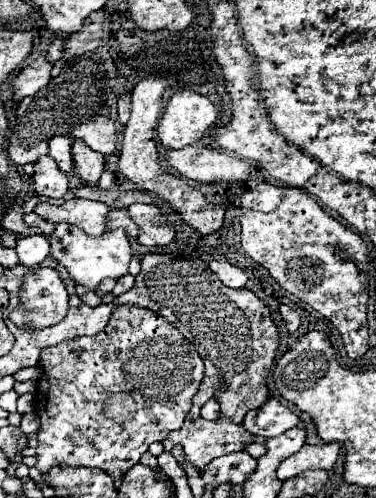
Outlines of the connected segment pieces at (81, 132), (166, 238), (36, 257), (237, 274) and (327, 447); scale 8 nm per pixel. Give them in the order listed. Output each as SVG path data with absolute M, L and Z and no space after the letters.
M94 116L88 124L80 124L72 132L66 134L68 138L84 140L92 150L100 154L114 154L116 152L116 126L106 116Z
M132 204L128 208L130 218L138 224L138 244L142 246L164 246L174 238L174 228L170 224L160 224L162 214L152 204Z
M40 234L24 236L24 238L16 240L14 250L20 258L20 264L24 264L28 268L34 268L50 254L50 242L48 242L46 236L40 236Z
M214 260L214 262L210 262L210 270L220 278L220 282L222 284L226 284L228 288L242 288L244 284L246 284L246 274L240 270L240 268L236 268L236 266L232 266L230 262L226 262L226 260Z
M336 442L332 444L322 444L322 446L302 446L296 454L288 456L286 460L280 462L278 466L278 478L280 480L288 480L304 470L330 470L338 458L338 450L340 446Z

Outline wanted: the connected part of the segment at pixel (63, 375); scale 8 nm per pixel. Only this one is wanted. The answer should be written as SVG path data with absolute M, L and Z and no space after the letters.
M116 306L112 310L112 316L106 324L106 328L102 332L98 332L96 336L90 338L74 338L74 340L64 340L62 344L50 346L42 352L40 356L40 366L42 366L42 378L38 380L38 416L40 416L40 430L38 430L38 448L36 448L36 456L38 456L38 464L36 468L42 470L50 470L54 464L68 464L68 466L86 466L86 468L100 468L104 472L108 472L108 476L122 478L132 466L136 466L142 458L142 454L148 450L148 446L152 442L162 442L172 430L178 430L184 424L186 414L192 408L192 398L198 392L198 386L202 382L204 376L204 362L200 358L200 354L196 352L196 348L162 316L158 316L156 312L148 310L148 308L140 308L140 306Z

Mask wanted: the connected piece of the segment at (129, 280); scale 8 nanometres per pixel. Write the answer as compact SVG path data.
M126 274L126 276L122 276L122 278L116 282L112 294L114 294L114 296L120 296L120 294L128 292L132 286L134 286L134 276L132 276L132 274Z

